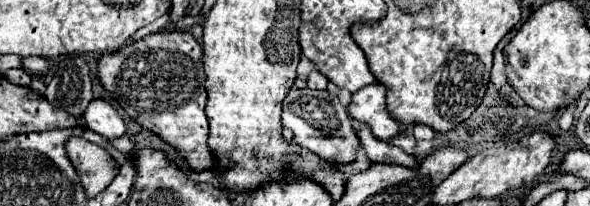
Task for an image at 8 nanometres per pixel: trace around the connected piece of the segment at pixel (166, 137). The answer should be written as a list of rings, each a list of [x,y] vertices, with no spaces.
[[[170,31],[146,35],[140,41],[132,41],[114,53],[104,53],[98,57],[98,79],[102,87],[120,103],[120,107],[144,129],[156,133],[162,141],[172,145],[182,159],[186,159],[192,171],[210,171],[214,157],[206,145],[208,139],[208,119],[204,113],[206,107],[206,89],[204,89],[204,67],[202,67],[202,47],[192,33]]]

